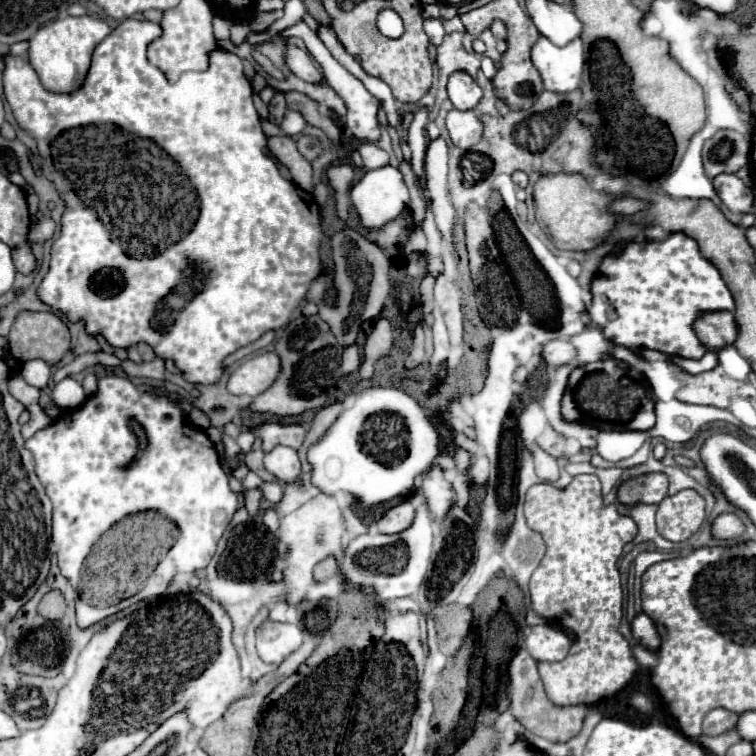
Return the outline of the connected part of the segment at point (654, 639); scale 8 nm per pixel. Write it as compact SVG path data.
M645 613L635 615L635 619L631 621L631 633L647 649L659 647L659 635L657 635L657 629L655 629L653 621L649 619L649 615L645 615Z

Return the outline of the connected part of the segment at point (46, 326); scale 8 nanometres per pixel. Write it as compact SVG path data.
M21 311L17 315L13 327L11 327L9 341L11 341L13 355L21 361L43 359L43 361L49 361L49 363L57 363L69 351L69 329L57 313L51 313L51 311L43 311L43 313Z

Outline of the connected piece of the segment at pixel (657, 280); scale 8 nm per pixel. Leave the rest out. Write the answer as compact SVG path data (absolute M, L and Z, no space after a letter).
M671 233L665 239L623 241L621 251L607 255L591 279L589 325L599 329L611 347L633 351L641 359L641 349L679 353L701 359L707 347L697 337L693 323L701 313L733 311L733 297L717 267L705 259L697 243L685 233Z

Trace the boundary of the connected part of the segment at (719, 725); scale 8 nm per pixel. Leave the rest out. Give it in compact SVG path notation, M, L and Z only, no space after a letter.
M713 709L703 719L703 733L705 735L721 735L731 729L735 729L739 721L739 713L727 711L727 709Z

